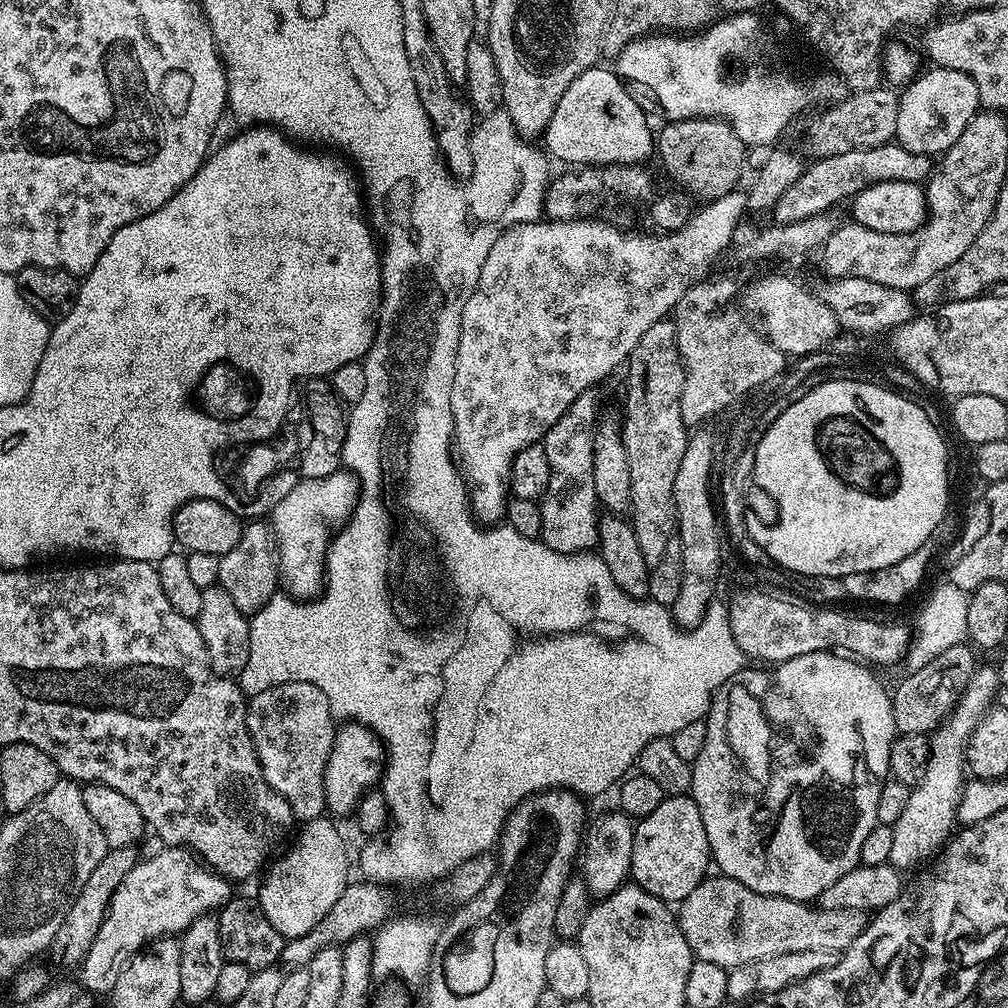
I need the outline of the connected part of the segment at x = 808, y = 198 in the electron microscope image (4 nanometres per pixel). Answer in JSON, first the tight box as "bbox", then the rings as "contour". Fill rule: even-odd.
{"bbox":[774,143,933,224],"contour":[[[890,143],[866,150],[846,150],[846,154],[813,159],[784,194],[774,209],[775,223],[790,224],[827,213],[834,204],[851,201],[862,190],[878,182],[914,182],[923,185],[932,172],[933,157],[914,154],[901,144]],[[925,179],[925,180],[924,180]]]}

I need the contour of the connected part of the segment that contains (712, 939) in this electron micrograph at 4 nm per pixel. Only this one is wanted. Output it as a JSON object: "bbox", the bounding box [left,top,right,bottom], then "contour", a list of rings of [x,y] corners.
{"bbox":[678,874,869,970],"contour":[[[723,874],[709,875],[701,884],[694,886],[694,890],[690,890],[686,899],[678,904],[678,923],[693,957],[702,962],[714,962],[714,966],[729,970],[746,966],[750,962],[762,962],[766,958],[778,958],[778,954],[799,954],[804,950],[842,954],[852,945],[854,938],[864,932],[869,919],[867,912],[826,910],[819,906],[809,906],[803,900],[758,894],[742,886],[742,882]]]}

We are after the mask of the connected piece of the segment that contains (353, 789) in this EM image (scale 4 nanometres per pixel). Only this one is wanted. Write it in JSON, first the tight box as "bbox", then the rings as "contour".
{"bbox":[324,722,386,816],"contour":[[[344,722],[336,729],[336,740],[328,755],[324,767],[324,802],[329,813],[337,812],[344,816],[353,811],[364,796],[381,783],[386,753],[384,745],[369,729],[357,726],[352,722]]]}

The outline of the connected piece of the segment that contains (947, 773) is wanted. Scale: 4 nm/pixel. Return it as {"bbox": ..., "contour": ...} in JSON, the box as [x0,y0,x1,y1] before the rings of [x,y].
{"bbox":[888,667,1001,870],"contour":[[[977,667],[969,675],[968,683],[960,693],[954,711],[931,733],[928,765],[912,788],[910,798],[906,802],[906,810],[902,810],[902,818],[898,818],[898,822],[892,825],[894,846],[890,849],[888,863],[893,868],[905,870],[904,868],[912,868],[915,864],[923,865],[929,858],[935,857],[953,835],[952,824],[957,823],[956,807],[960,801],[960,792],[966,783],[968,739],[985,712],[993,707],[995,700],[992,699],[1000,687],[1001,682],[995,667]]]}

